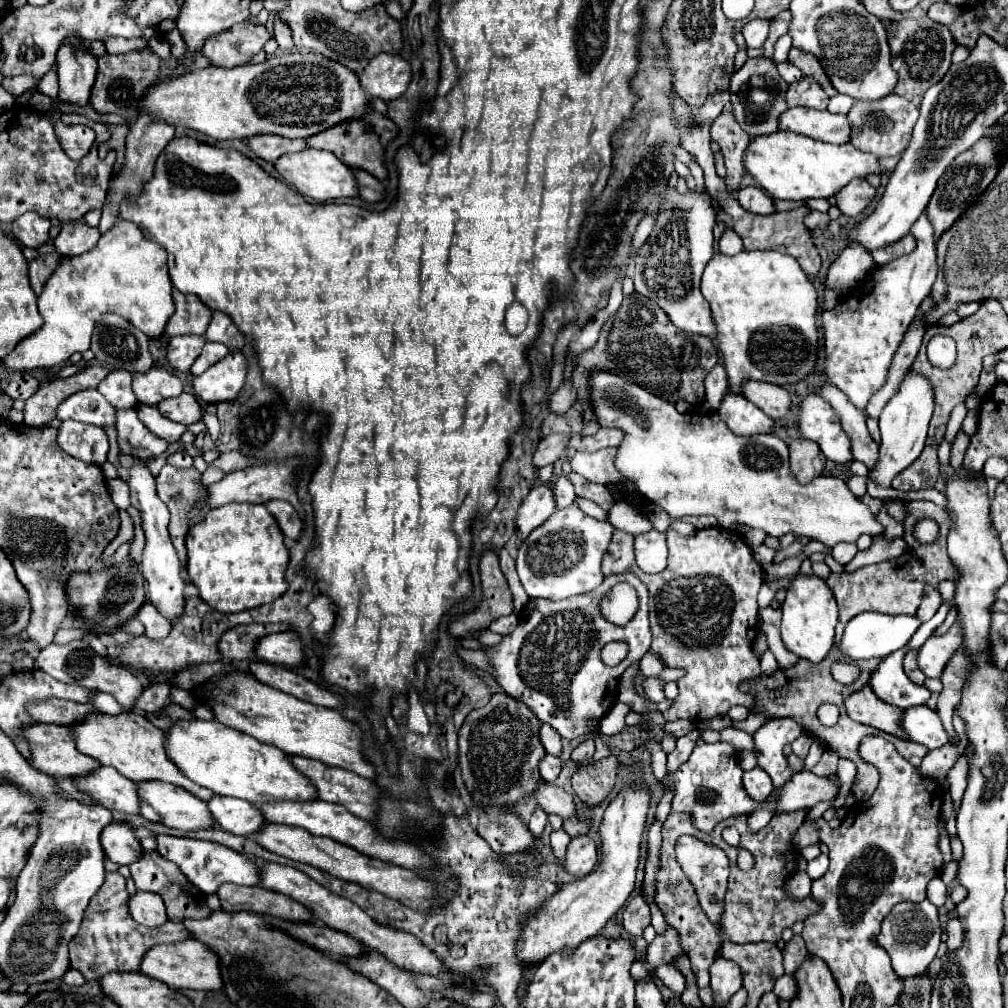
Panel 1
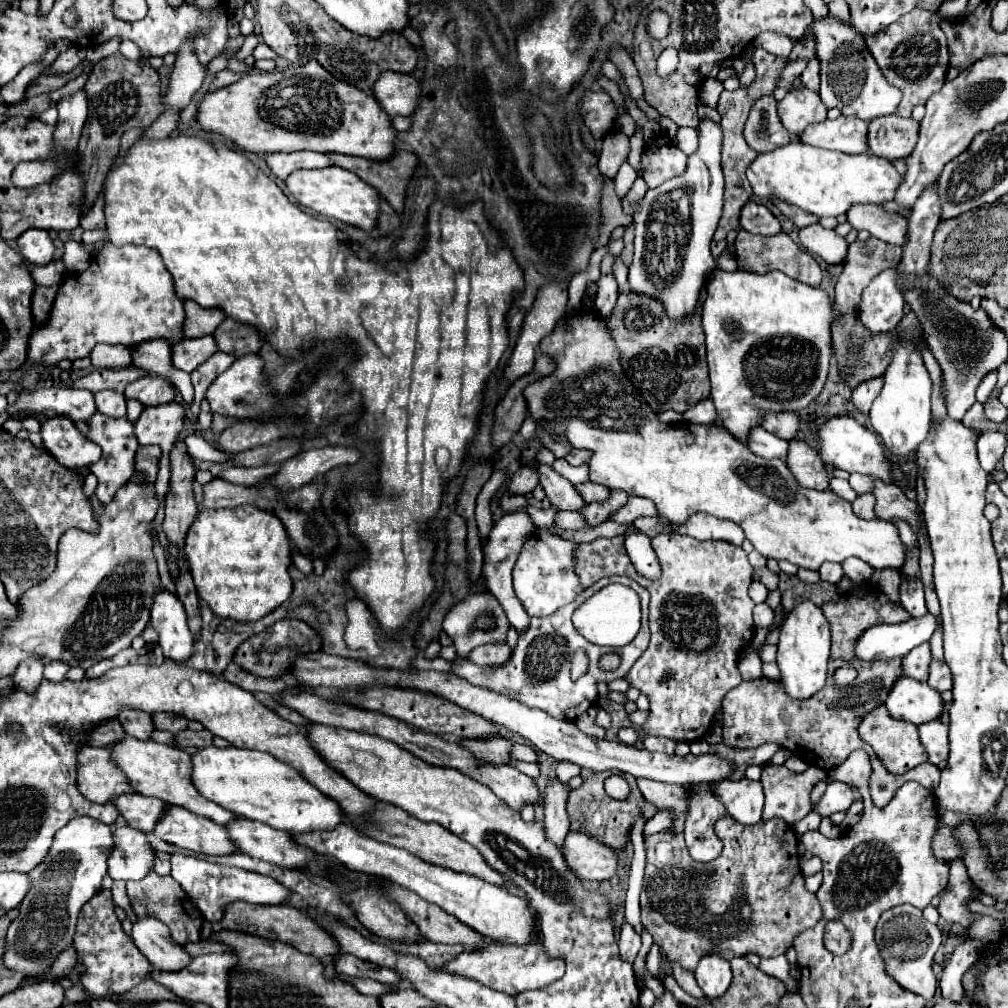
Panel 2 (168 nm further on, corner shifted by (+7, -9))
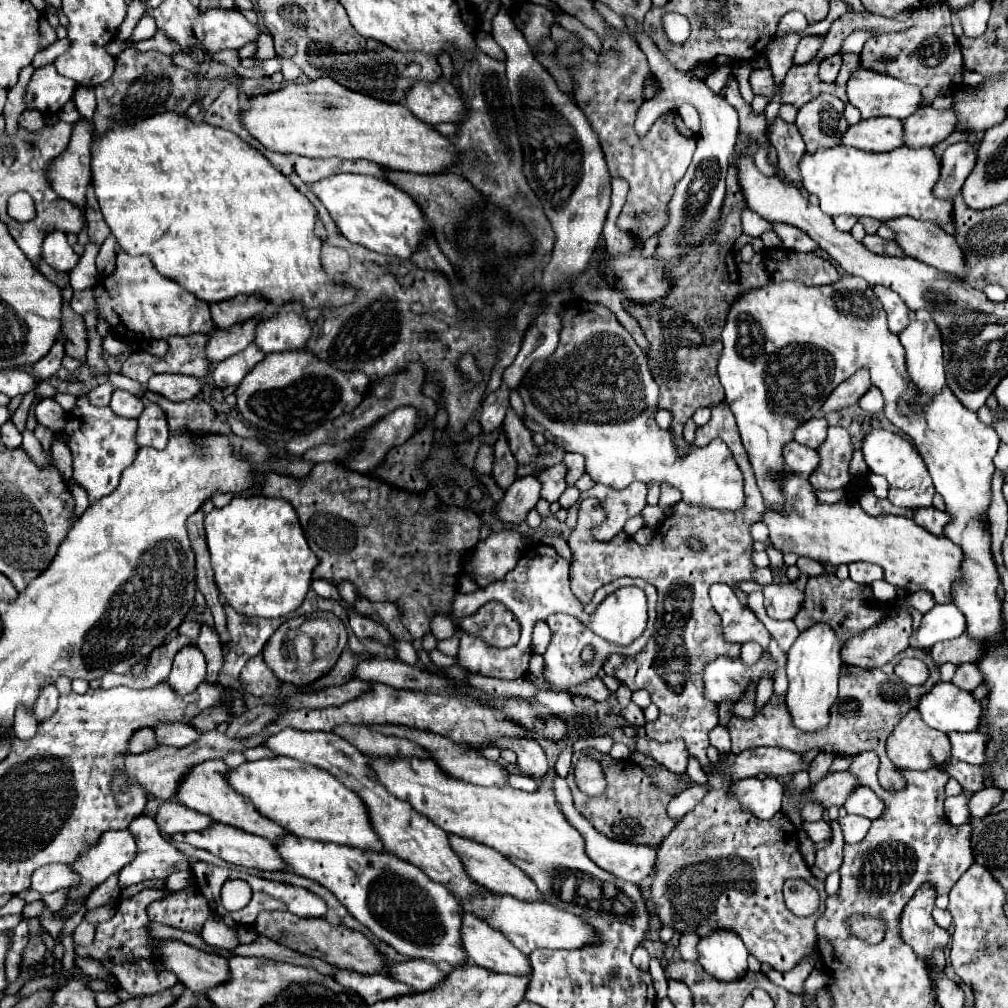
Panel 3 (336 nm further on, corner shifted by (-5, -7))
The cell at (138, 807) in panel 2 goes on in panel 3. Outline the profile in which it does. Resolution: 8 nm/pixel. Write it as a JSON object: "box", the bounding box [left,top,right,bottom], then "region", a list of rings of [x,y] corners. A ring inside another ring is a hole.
{"box":[156,800,214,836],"region":[[[170,800],[158,808],[156,822],[164,836],[172,836],[174,832],[204,832],[214,824],[214,818]]]}

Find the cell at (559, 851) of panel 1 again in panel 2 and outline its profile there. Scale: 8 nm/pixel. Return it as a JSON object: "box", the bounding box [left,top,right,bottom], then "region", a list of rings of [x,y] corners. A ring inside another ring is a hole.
{"box":[544,775,582,846],"region":[[[580,775],[575,777],[575,782],[563,784],[560,780],[554,780],[544,790],[544,808],[546,808],[546,838],[554,842],[556,846],[564,844],[564,838],[568,834],[568,814],[566,814],[566,798],[570,790],[578,788],[582,784]]]}

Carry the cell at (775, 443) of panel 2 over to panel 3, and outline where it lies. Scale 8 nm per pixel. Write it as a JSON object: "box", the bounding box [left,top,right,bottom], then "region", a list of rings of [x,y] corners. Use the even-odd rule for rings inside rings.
{"box":[786,442,820,478],"region":[[[794,442],[790,446],[786,446],[786,464],[790,472],[802,474],[804,478],[808,478],[820,464],[820,456],[816,450],[812,448],[802,448],[802,444]]]}

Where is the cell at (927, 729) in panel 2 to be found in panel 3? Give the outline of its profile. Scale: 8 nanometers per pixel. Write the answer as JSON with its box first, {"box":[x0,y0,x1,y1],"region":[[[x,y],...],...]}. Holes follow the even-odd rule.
{"box":[948,732,988,766],"region":[[[952,732],[948,738],[952,742],[952,758],[978,766],[984,764],[984,750],[988,744],[988,736],[984,732]]]}

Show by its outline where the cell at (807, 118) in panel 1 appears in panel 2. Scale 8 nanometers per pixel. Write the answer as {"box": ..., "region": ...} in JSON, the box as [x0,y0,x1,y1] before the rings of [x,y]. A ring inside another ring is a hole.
{"box":[798,116,868,154],"region":[[[838,116],[836,120],[810,124],[798,136],[798,140],[816,148],[838,150],[844,154],[860,154],[866,152],[866,126],[868,122],[864,120]]]}

